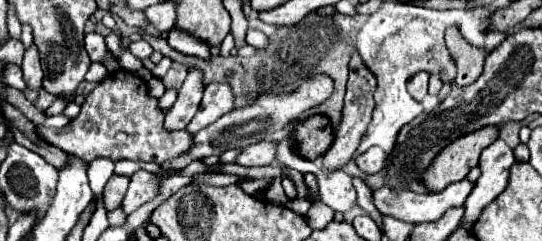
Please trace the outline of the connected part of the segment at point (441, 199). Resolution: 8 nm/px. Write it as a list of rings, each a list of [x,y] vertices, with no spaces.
[[[459,180],[441,192],[429,192],[429,194],[417,194],[409,190],[395,192],[383,186],[375,190],[373,196],[375,196],[375,206],[381,214],[389,214],[409,224],[421,224],[421,222],[435,222],[447,210],[463,206],[471,188],[473,184],[467,180]]]

